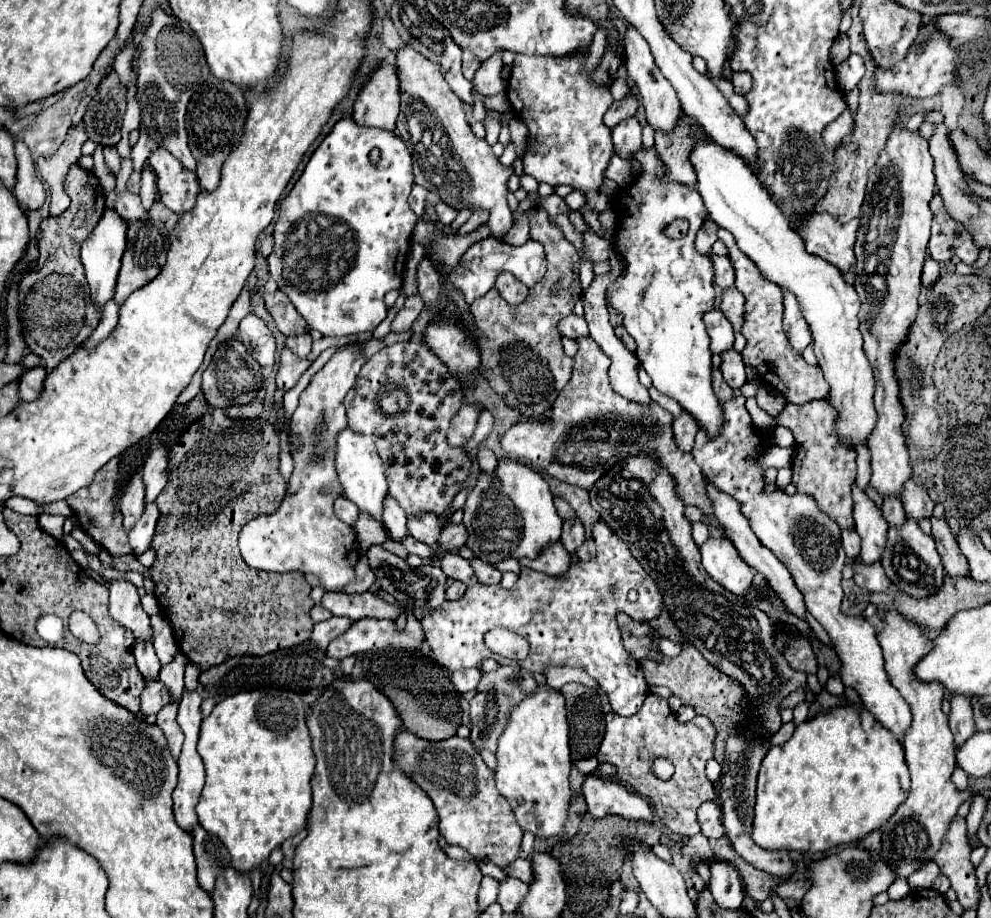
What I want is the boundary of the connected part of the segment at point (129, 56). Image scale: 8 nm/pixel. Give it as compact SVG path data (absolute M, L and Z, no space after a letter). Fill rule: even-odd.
M133 30L133 33L125 42L124 49L117 55L113 63L114 71L119 75L121 84L125 88L127 87L127 83L130 78L131 65L136 51L135 42L133 39L134 32L135 31Z

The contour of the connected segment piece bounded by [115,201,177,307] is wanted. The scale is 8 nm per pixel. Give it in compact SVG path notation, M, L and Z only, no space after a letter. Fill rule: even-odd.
M157 201L151 207L151 211L147 213L147 217L149 217L147 221L135 221L135 223L129 223L129 227L127 227L127 249L125 249L125 255L121 261L121 271L119 271L117 289L115 289L115 301L119 307L133 291L137 291L137 289L145 287L149 281L153 281L165 265L169 237L177 223L177 215L173 211L169 211L165 205L161 205L161 201Z

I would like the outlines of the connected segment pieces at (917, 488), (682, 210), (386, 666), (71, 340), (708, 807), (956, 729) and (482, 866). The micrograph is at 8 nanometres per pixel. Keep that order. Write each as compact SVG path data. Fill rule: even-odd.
M913 477L905 485L901 501L905 505L905 515L913 521L919 521L921 517L929 517L929 513L933 513L933 501L929 501L927 491Z
M641 149L633 155L641 165L643 171L635 179L635 183L623 193L621 199L615 201L615 211L619 215L619 229L615 235L615 251L623 255L625 269L621 277L607 289L607 295L611 299L611 307L623 315L623 325L627 333L635 339L637 343L637 359L641 367L647 371L647 375L653 379L653 387L661 391L663 395L675 399L685 413L695 417L699 427L709 435L717 437L723 429L723 409L719 399L713 393L711 385L711 349L709 349L709 337L703 325L703 315L713 311L713 299L715 299L715 289L713 289L713 279L715 279L715 269L709 259L709 255L701 255L695 249L695 237L697 231L701 229L707 209L701 201L701 195L697 193L695 187L687 185L675 185L669 181L661 181L663 167L657 161L655 149ZM675 219L689 219L689 231L681 239L667 239L663 235L663 227L673 223Z
M385 649L371 653L363 661L363 669L365 679L369 679L379 691L383 691L391 699L403 721L405 731L429 741L449 739L457 733L457 727L461 725L461 695L453 687L451 673L445 667L437 665L433 659L417 651Z
M73 165L65 177L65 193L71 197L69 209L41 223L43 239L39 243L37 269L27 273L19 283L19 321L27 347L39 355L51 373L61 359L67 359L93 333L99 323L99 311L85 289L85 269L81 269L81 243L93 233L105 211L105 193L99 179Z
M705 801L697 811L697 819L705 837L723 837L725 827L721 823L721 809L715 801Z
M953 697L951 699L951 713L949 713L949 725L951 733L955 737L955 747L961 747L973 733L973 711L971 711L971 699L969 697Z
M490 861L479 862L478 867L483 876L488 875L493 878L497 878L499 881L502 881L508 877L508 875L502 871L503 869L491 863Z

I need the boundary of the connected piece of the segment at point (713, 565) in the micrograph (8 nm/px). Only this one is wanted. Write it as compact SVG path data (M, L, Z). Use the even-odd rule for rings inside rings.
M709 537L701 545L701 557L705 571L723 585L729 593L737 597L745 597L753 585L751 567L737 555L733 543L727 539Z

